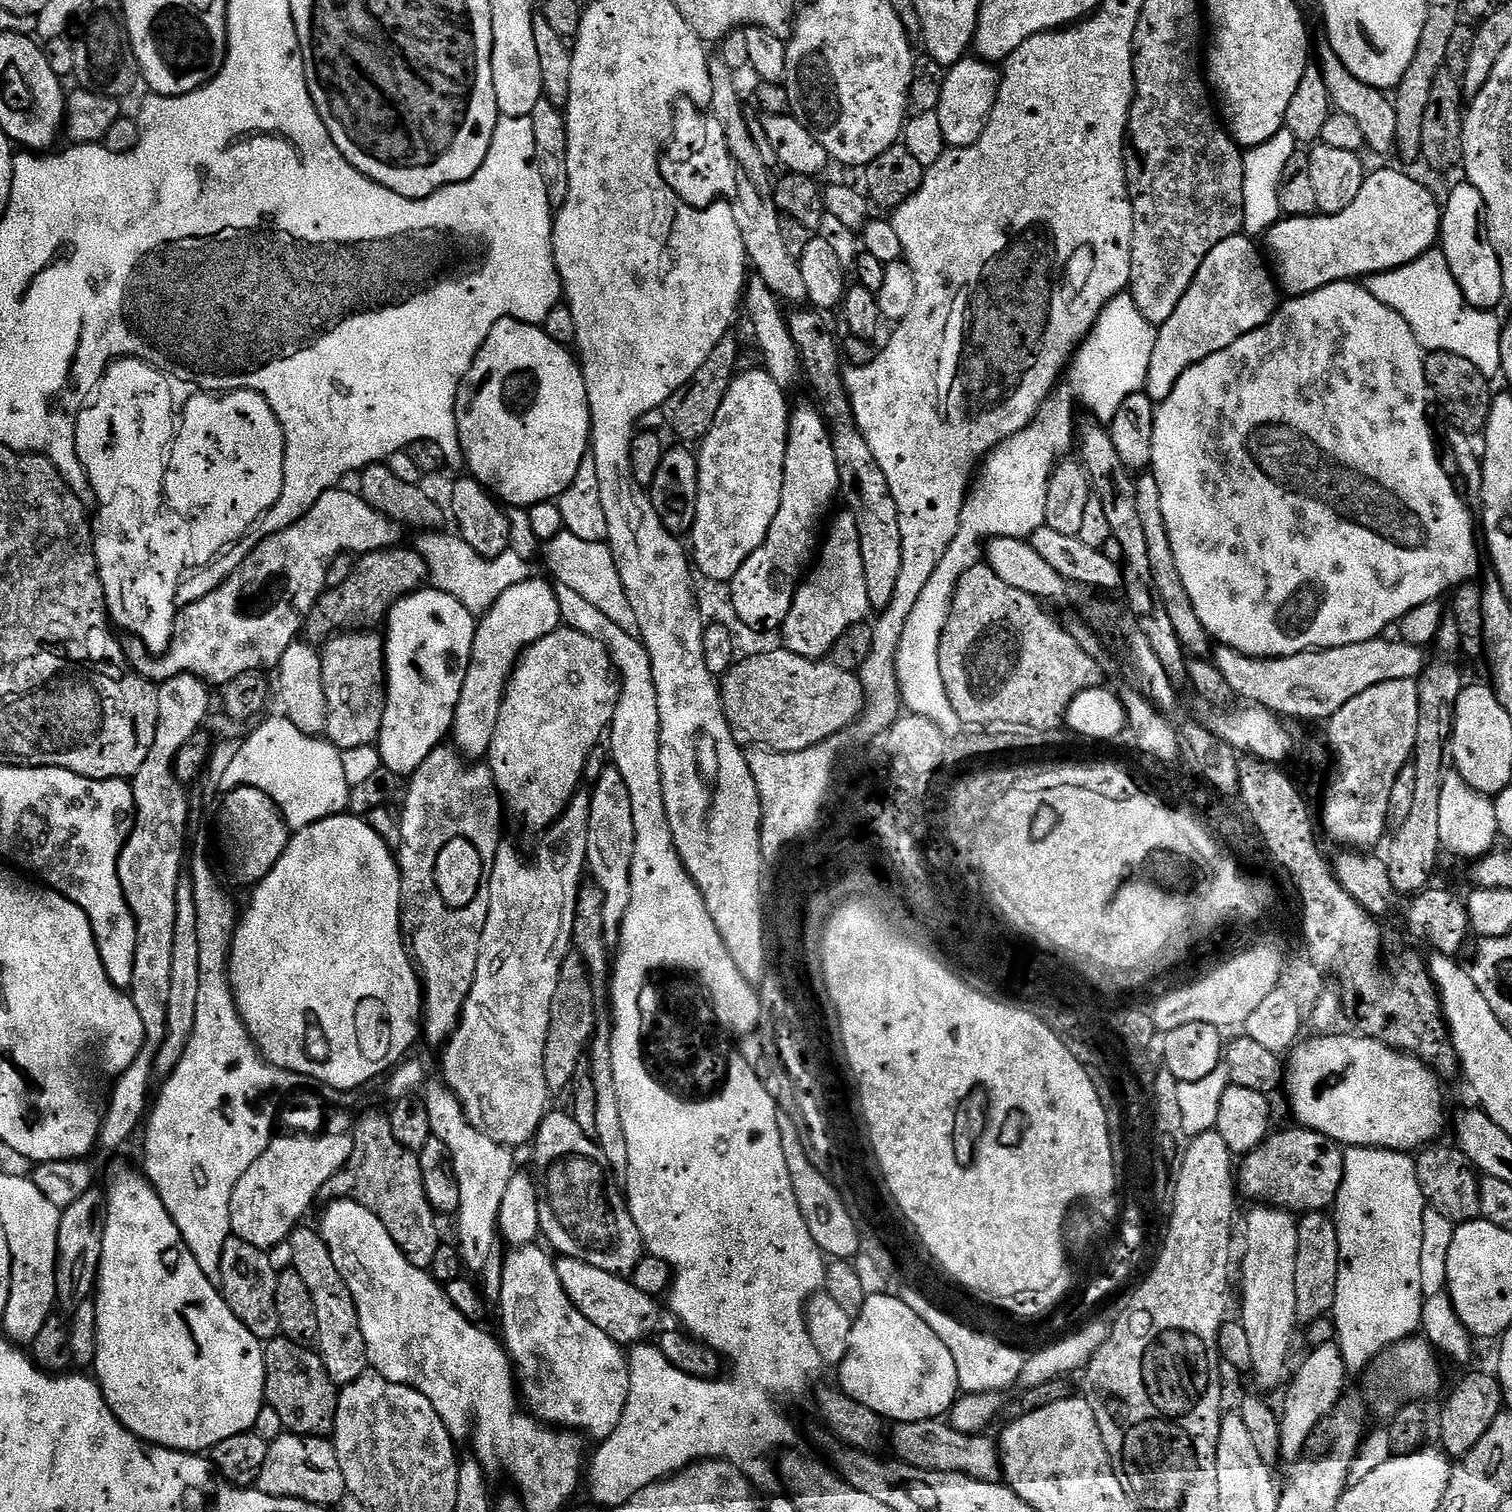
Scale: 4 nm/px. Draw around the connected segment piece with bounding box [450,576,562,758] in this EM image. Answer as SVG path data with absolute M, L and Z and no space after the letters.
M535 576L506 590L490 611L481 617L476 626L470 666L466 670L466 682L462 682L462 694L450 733L451 739L456 739L455 747L461 753L472 758L487 757L498 726L504 692L508 688L508 677L520 659L520 653L553 633L561 624L561 608L558 606L555 587Z

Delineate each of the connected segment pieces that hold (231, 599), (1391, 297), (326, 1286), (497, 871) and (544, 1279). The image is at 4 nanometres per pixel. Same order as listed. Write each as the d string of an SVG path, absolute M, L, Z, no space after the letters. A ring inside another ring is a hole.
M344 486L323 492L317 500L313 500L311 508L301 520L295 520L286 530L263 540L244 559L236 572L219 581L215 590L206 594L206 598L187 605L179 613L171 648L164 655L157 658L149 653L141 640L129 639L124 644L124 653L128 655L133 668L153 682L163 682L188 672L212 686L229 684L234 678L247 672L275 669L287 648L297 643L304 627L305 616L310 614L316 599L326 591L326 572L334 558L343 552L381 552L399 541L396 539L399 538L401 529L387 516L374 510L374 506L367 504L363 496L352 492L347 492Z
M1432 249L1425 256L1420 256L1414 262L1401 268L1395 268L1389 272L1375 272L1373 276L1369 276L1363 281L1363 285L1366 290L1370 290L1370 294L1374 294L1374 298L1378 298L1378 302L1382 302L1382 306L1390 306L1390 310L1398 310L1398 314L1402 314L1402 318L1406 318L1406 322L1409 323L1414 336L1418 338L1421 348L1426 352L1452 353L1469 359L1489 380L1495 379L1495 375L1498 376L1501 373L1503 321L1499 320L1495 311L1471 307L1466 302L1457 280L1450 272L1443 249Z
M295 1227L290 1243L294 1250L292 1268L300 1275L302 1282L306 1282L314 1298L314 1310L318 1310L318 1353L326 1374L337 1386L354 1382L370 1368L366 1338L362 1338L354 1298L346 1282L342 1282L342 1274L338 1274L338 1266L334 1266L334 1258L330 1258L330 1250L315 1227Z
M587 791L577 792L560 819L543 833L544 841L532 860L527 860L508 842L501 842L498 846L494 870L490 874L490 914L482 930L474 986L466 998L460 1025L443 1049L443 1083L459 1098L470 1123L494 1142L505 1146L524 1144L527 1140L529 1143L540 1131L540 1124L550 1108L550 1093L543 1069L547 1031L550 1029L550 1004L563 960L573 951L572 935L579 892L585 883L588 866L591 805L592 797Z
M525 1244L509 1252L512 1253L504 1260L504 1277L500 1280L502 1343L522 1381L523 1395L525 1392L532 1403L531 1415L549 1425L575 1430L589 1441L608 1440L614 1430L618 1430L618 1422L622 1422L630 1394L630 1370L625 1349L602 1334L602 1330L598 1330L598 1326L594 1326L594 1322L590 1322L574 1302L570 1302L566 1290L562 1290L556 1260L548 1257L540 1246Z

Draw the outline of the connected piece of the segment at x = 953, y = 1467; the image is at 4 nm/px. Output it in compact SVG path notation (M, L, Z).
M943 1419L893 1423L890 1428L890 1444L892 1440L892 1452L896 1455L893 1457L899 1463L927 1472L957 1472L975 1480L996 1482L1002 1476L1000 1450L997 1441L990 1437L988 1434L962 1434Z

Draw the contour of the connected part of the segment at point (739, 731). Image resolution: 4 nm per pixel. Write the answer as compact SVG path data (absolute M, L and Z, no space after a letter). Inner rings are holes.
M784 648L737 659L719 685L728 725L741 746L805 751L839 737L843 728L861 719L866 697L859 675L824 660L811 660Z

